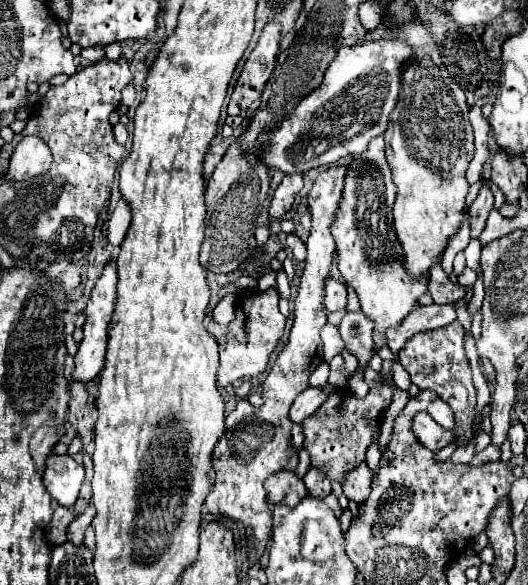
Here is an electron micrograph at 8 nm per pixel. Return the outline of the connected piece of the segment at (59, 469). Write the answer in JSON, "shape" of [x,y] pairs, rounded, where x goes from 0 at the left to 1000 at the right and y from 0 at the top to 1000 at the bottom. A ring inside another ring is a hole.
{"shape":[[[97,774],[85,788],[85,809],[81,826],[93,839],[93,846],[119,867],[134,867],[146,850],[153,826],[161,819],[157,795],[146,791],[131,778],[104,778]]]}

